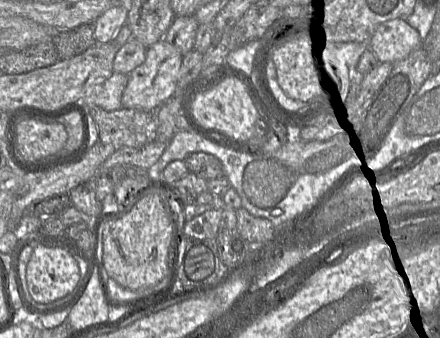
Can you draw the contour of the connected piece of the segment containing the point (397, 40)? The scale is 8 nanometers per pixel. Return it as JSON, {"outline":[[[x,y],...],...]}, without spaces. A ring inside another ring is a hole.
{"outline":[[[403,19],[384,22],[370,39],[370,48],[379,63],[397,63],[422,47],[423,39],[418,31]]]}

